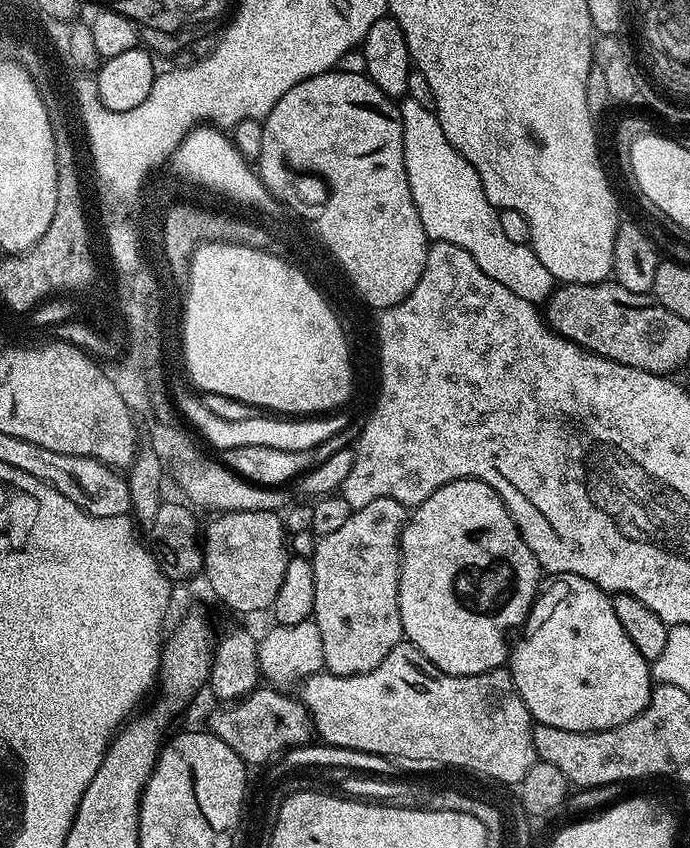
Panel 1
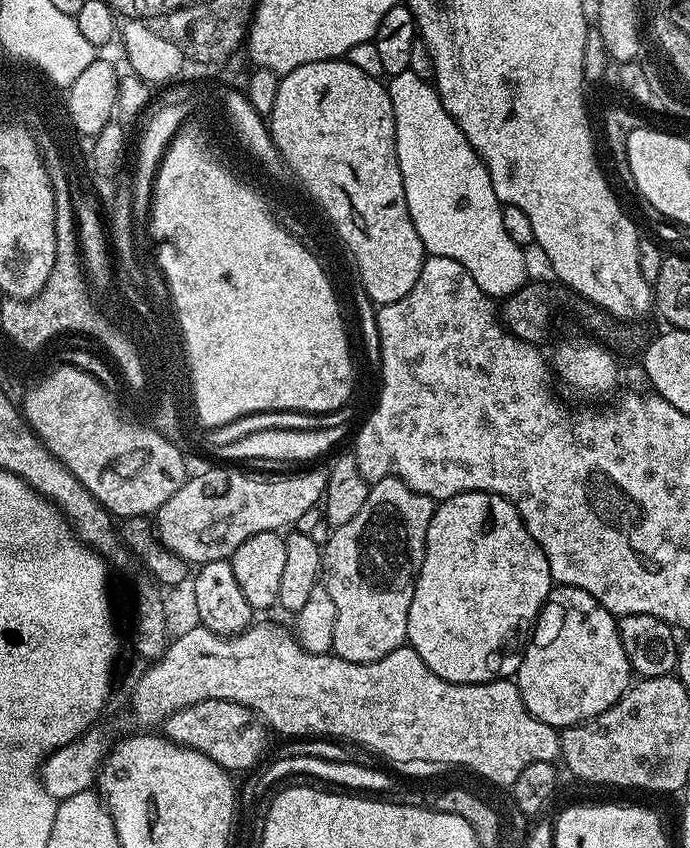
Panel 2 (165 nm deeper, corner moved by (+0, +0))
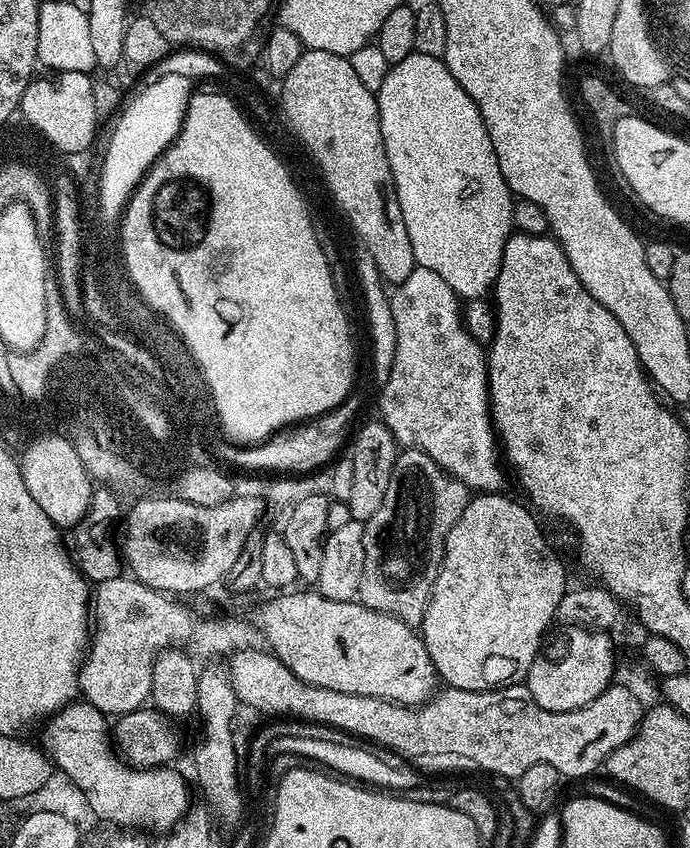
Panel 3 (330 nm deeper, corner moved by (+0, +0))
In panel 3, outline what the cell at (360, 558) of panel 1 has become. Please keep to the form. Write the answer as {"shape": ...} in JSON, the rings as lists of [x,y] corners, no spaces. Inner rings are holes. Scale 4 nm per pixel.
{"shape":[[[417,448],[403,449],[394,462],[390,486],[386,486],[386,498],[382,498],[382,506],[378,506],[377,512],[370,519],[363,521],[364,561],[358,593],[359,603],[366,605],[370,610],[390,614],[407,624],[423,625],[428,599],[442,566],[444,540],[450,534],[450,530],[454,530],[454,522],[462,518],[462,510],[466,510],[469,499],[468,487],[446,470],[442,470],[438,462],[430,458],[430,454]]]}

